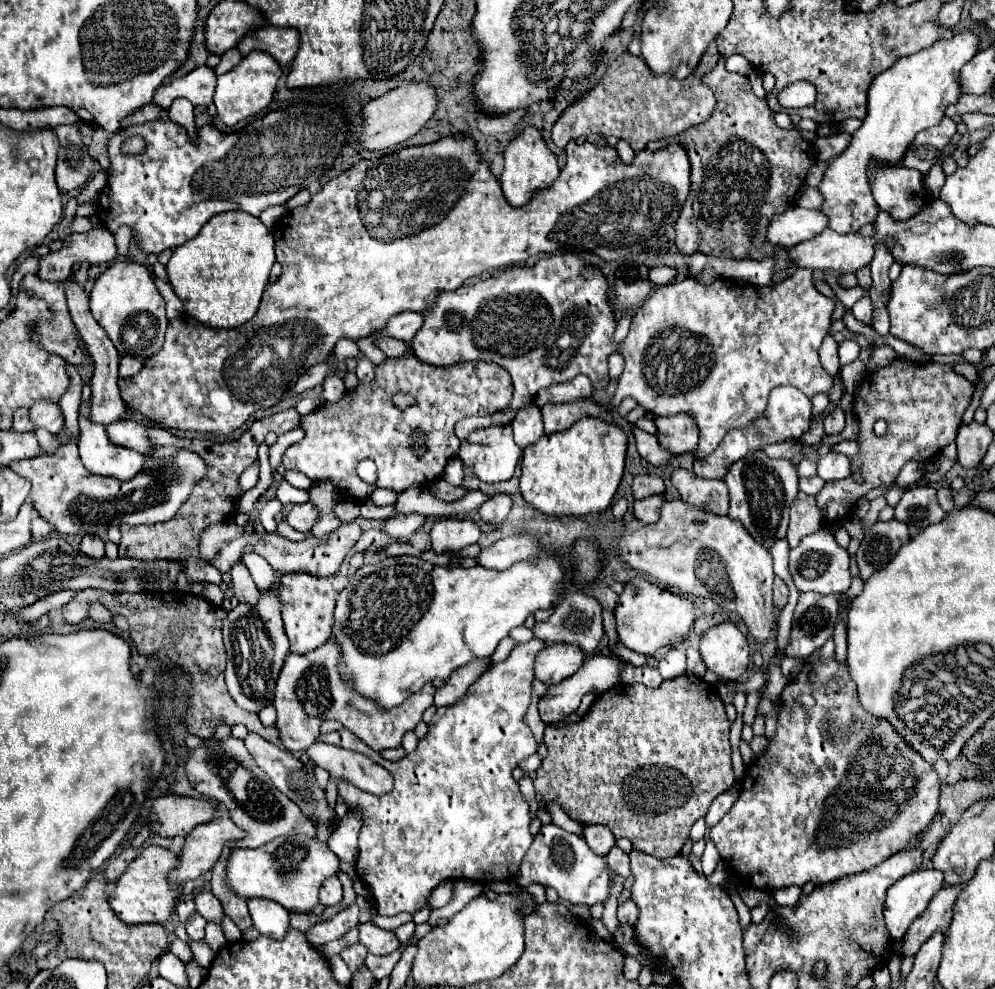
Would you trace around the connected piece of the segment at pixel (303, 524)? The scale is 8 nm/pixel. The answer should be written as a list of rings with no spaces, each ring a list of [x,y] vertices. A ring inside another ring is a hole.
[[[312,502],[296,504],[296,506],[288,512],[286,520],[288,520],[288,524],[290,524],[292,528],[296,528],[296,530],[300,530],[300,532],[306,534],[306,532],[310,532],[312,526],[316,524],[316,520],[318,520],[318,510],[314,508]]]

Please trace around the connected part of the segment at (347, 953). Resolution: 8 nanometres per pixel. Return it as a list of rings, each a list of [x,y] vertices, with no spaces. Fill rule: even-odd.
[[[358,942],[358,944],[352,944],[350,948],[344,948],[344,950],[340,952],[340,956],[342,956],[342,960],[348,964],[348,968],[350,968],[352,972],[356,972],[358,968],[362,968],[362,966],[364,966],[366,948]]]

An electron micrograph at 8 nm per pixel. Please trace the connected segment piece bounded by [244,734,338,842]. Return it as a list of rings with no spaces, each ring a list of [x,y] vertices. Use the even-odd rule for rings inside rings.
[[[248,734],[246,740],[244,740],[244,744],[246,744],[246,748],[250,750],[250,754],[254,756],[256,764],[270,776],[272,784],[274,784],[280,792],[284,792],[292,802],[296,802],[298,808],[302,810],[302,814],[306,814],[312,822],[316,822],[316,828],[318,828],[316,838],[322,840],[322,842],[326,842],[328,836],[336,830],[338,816],[336,816],[334,808],[330,808],[330,804],[326,802],[326,792],[318,786],[316,778],[306,770],[306,766],[304,766],[292,752],[288,752],[288,750],[284,750],[284,748],[280,748],[280,746],[270,744],[268,740],[264,740],[264,738],[258,736],[258,734]]]

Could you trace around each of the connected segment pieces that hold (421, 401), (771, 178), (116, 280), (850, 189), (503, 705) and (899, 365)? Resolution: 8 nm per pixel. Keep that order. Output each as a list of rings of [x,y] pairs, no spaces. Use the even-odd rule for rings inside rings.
[[[414,352],[396,360],[388,358],[376,366],[374,382],[358,384],[340,402],[324,404],[304,416],[300,426],[306,430],[306,436],[284,452],[282,464],[284,468],[304,472],[312,482],[334,482],[346,498],[364,500],[372,494],[372,486],[366,486],[356,474],[356,464],[370,458],[378,466],[376,488],[388,488],[400,494],[414,484],[428,486],[442,476],[446,462],[456,456],[460,446],[454,434],[458,420],[500,412],[510,400],[512,380],[498,364],[474,360],[437,367],[418,362]],[[394,392],[412,394],[416,404],[398,410],[390,402]]]
[[[724,58],[716,62],[716,66],[706,72],[702,78],[706,86],[714,90],[716,96],[716,110],[714,114],[700,126],[694,126],[686,132],[682,132],[676,138],[664,138],[658,142],[650,142],[648,148],[652,152],[666,148],[668,144],[682,144],[688,152],[690,166],[692,166],[692,184],[690,184],[690,196],[686,198],[686,204],[682,204],[682,212],[676,222],[676,248],[680,254],[690,256],[694,252],[710,254],[710,256],[722,256],[722,258],[752,258],[762,260],[766,256],[772,256],[776,260],[774,272],[786,270],[788,260],[786,254],[776,252],[776,248],[766,242],[764,232],[770,224],[770,218],[774,214],[780,214],[794,206],[796,194],[804,184],[808,168],[814,164],[814,158],[810,154],[810,142],[806,142],[802,136],[798,136],[796,130],[782,130],[774,122],[774,114],[766,104],[766,98],[758,98],[752,92],[750,80],[742,74],[730,74],[724,68]]]
[[[124,260],[112,262],[94,282],[90,292],[90,310],[96,322],[106,330],[120,356],[138,356],[142,360],[154,356],[164,344],[168,326],[164,298],[154,286],[152,274],[142,264]]]
[[[970,30],[938,40],[932,48],[920,50],[912,56],[900,58],[892,68],[882,72],[868,90],[868,114],[864,124],[852,134],[850,146],[836,156],[818,184],[824,202],[820,212],[828,218],[828,228],[838,234],[858,232],[864,224],[872,224],[878,210],[872,198],[868,164],[872,160],[888,166],[900,166],[906,148],[912,144],[920,130],[932,128],[942,122],[948,104],[960,96],[958,74],[960,68],[978,52],[978,38]]]
[[[532,638],[530,642],[526,644],[518,644],[512,654],[500,662],[500,664],[492,664],[470,688],[468,688],[468,694],[464,694],[456,704],[452,706],[442,706],[436,710],[430,726],[428,726],[428,734],[424,740],[418,742],[418,748],[410,754],[406,754],[402,760],[396,760],[396,762],[390,762],[390,760],[384,760],[378,752],[374,752],[368,744],[362,744],[362,740],[358,740],[358,736],[354,736],[350,730],[346,728],[340,728],[336,732],[330,732],[330,734],[322,734],[320,736],[320,742],[328,742],[328,744],[336,744],[340,748],[348,748],[348,750],[356,750],[356,752],[362,752],[366,756],[370,756],[374,762],[378,762],[380,766],[384,766],[392,776],[394,776],[394,788],[392,792],[388,794],[382,794],[382,796],[374,796],[374,794],[368,794],[360,788],[354,788],[354,784],[346,784],[344,780],[338,782],[338,794],[344,798],[346,806],[348,808],[358,808],[362,814],[364,814],[364,826],[360,830],[360,856],[356,860],[356,872],[360,876],[362,882],[368,884],[378,908],[376,912],[382,914],[382,916],[396,916],[400,912],[416,912],[424,906],[424,900],[430,896],[430,892],[442,882],[442,880],[458,880],[458,878],[468,878],[468,880],[478,880],[482,884],[486,882],[492,882],[492,880],[512,880],[516,878],[518,874],[518,868],[520,868],[520,862],[526,854],[526,850],[530,848],[532,844],[532,834],[530,834],[530,810],[528,810],[528,802],[522,798],[520,794],[520,788],[518,788],[518,782],[512,778],[512,770],[520,764],[520,760],[524,760],[526,756],[534,754],[536,752],[536,738],[534,734],[530,732],[528,724],[524,722],[524,716],[528,712],[528,704],[530,704],[530,698],[532,698],[532,680],[534,680],[534,658],[536,654],[544,648],[546,644],[538,638]]]
[[[896,358],[894,362],[890,362],[888,366],[884,366],[880,370],[866,372],[864,378],[870,378],[870,380],[862,380],[860,388],[854,394],[854,412],[858,416],[860,436],[862,436],[862,442],[860,442],[860,460],[862,460],[860,476],[862,476],[862,480],[854,482],[850,476],[850,478],[838,480],[838,482],[826,482],[824,488],[816,496],[820,510],[840,508],[840,518],[844,518],[844,514],[848,518],[856,506],[856,500],[862,498],[872,488],[892,486],[896,482],[900,468],[914,456],[920,456],[920,462],[926,462],[926,460],[934,458],[936,454],[940,454],[942,448],[952,444],[956,440],[956,430],[958,430],[958,424],[962,422],[962,414],[974,392],[974,386],[964,376],[956,374],[952,370],[952,366],[948,366],[948,364],[932,364],[932,362],[930,364],[914,364],[914,362],[908,362],[902,358]],[[876,420],[886,420],[886,424],[888,424],[888,430],[882,438],[878,438],[872,430]]]

